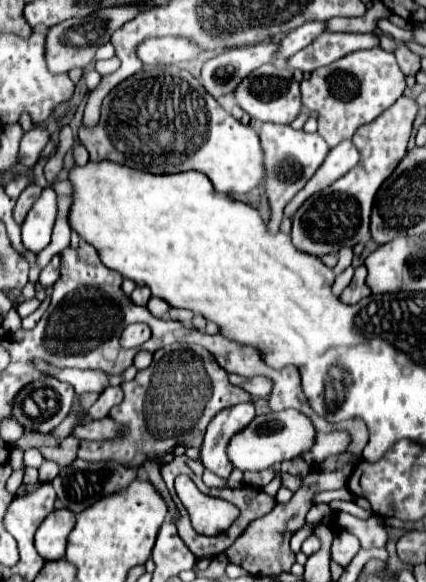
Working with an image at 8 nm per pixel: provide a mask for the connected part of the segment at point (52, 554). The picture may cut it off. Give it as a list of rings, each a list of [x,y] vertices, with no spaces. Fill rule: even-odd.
[[[67,509],[53,511],[35,533],[35,549],[45,561],[57,561],[65,555],[67,535],[75,525],[75,515]]]

